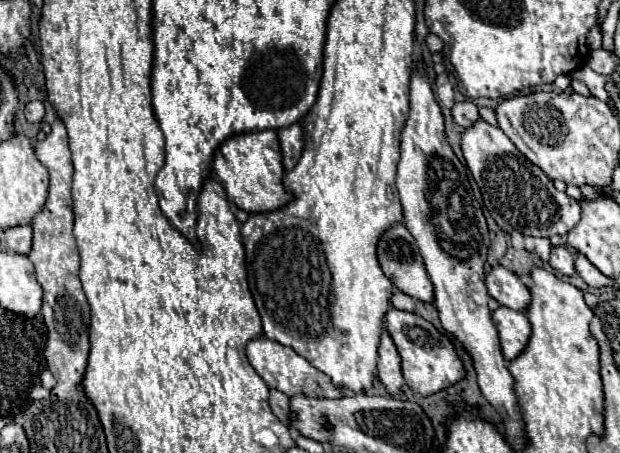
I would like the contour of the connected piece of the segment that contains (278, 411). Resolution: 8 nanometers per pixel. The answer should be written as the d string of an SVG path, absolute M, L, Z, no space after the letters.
M271 390L269 402L271 402L273 414L275 414L285 426L291 428L291 420L289 420L289 414L291 414L291 410L289 410L289 396L283 394L283 392L279 392L279 390Z

